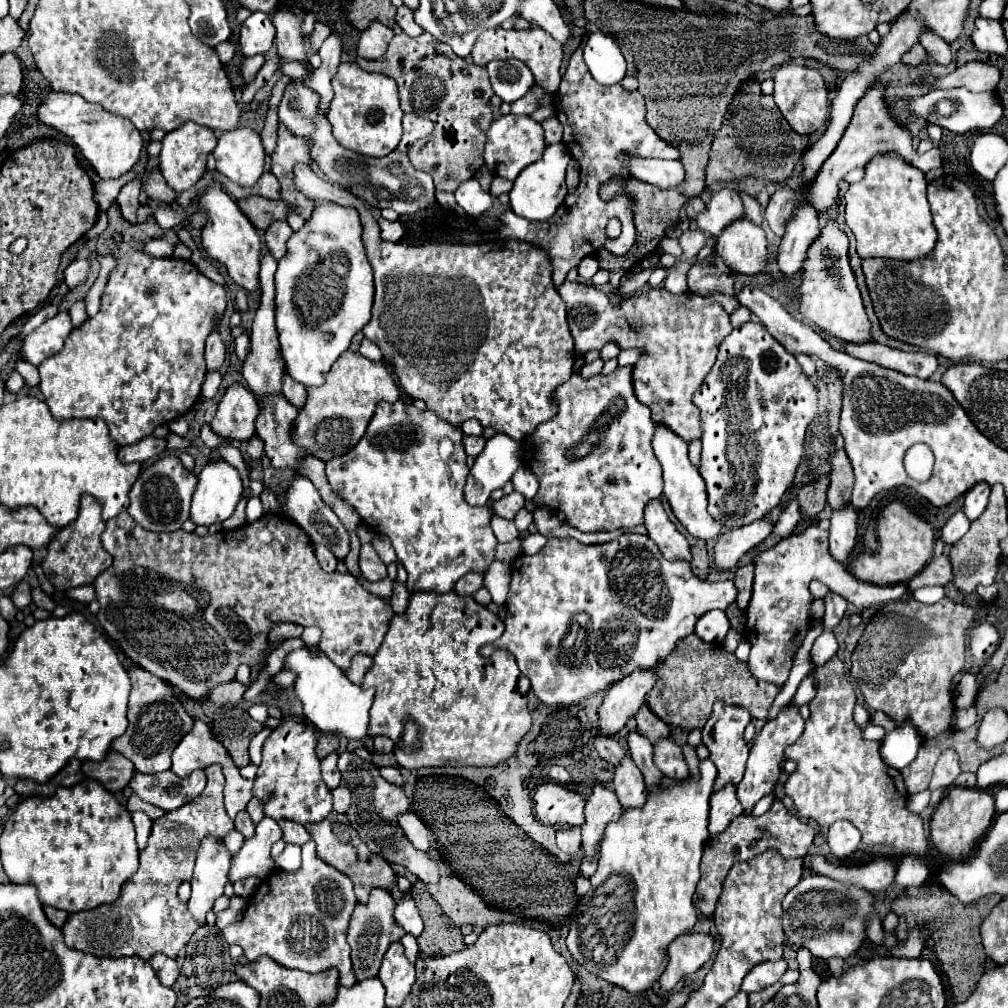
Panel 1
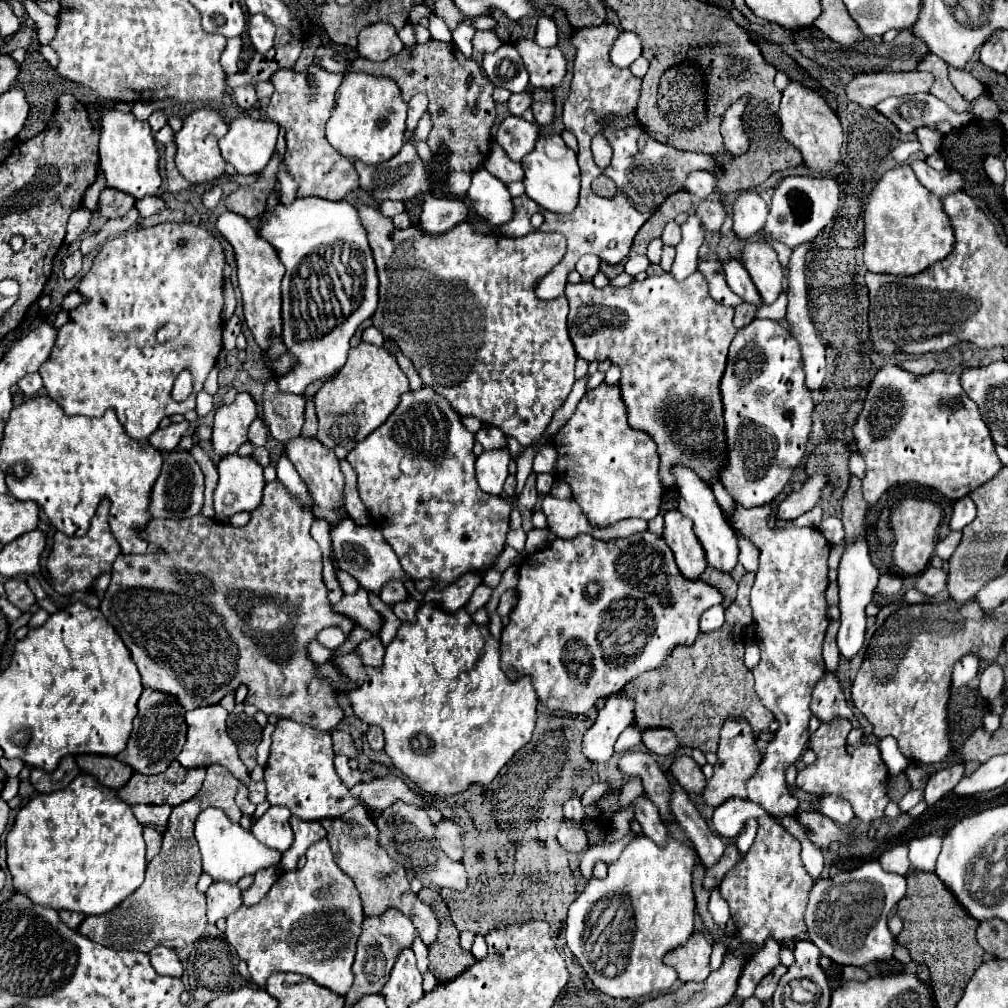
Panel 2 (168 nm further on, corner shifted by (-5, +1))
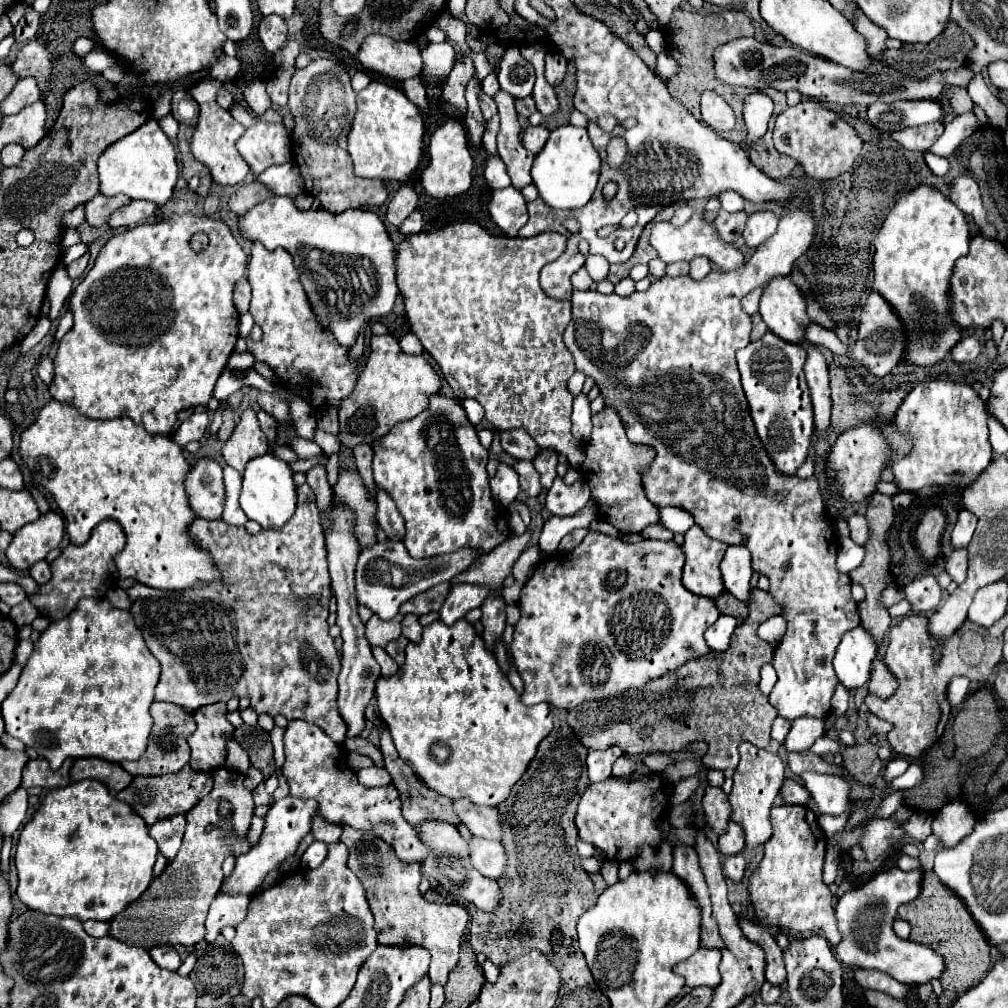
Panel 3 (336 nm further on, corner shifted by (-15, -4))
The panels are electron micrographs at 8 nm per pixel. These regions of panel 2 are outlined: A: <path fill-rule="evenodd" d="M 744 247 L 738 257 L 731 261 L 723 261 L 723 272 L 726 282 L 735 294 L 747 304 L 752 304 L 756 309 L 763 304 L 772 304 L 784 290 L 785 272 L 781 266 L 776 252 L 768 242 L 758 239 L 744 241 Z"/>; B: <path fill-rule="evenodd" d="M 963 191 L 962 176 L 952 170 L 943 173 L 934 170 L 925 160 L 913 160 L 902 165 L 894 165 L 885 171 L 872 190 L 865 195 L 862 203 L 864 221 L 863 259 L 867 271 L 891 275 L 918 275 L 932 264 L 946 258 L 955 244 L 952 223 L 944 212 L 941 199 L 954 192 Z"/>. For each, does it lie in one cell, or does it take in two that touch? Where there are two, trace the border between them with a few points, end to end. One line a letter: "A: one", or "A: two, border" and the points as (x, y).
A: two, border (737, 257), (749, 275), (763, 303)
B: two, border (909, 163), (917, 179), (941, 198)

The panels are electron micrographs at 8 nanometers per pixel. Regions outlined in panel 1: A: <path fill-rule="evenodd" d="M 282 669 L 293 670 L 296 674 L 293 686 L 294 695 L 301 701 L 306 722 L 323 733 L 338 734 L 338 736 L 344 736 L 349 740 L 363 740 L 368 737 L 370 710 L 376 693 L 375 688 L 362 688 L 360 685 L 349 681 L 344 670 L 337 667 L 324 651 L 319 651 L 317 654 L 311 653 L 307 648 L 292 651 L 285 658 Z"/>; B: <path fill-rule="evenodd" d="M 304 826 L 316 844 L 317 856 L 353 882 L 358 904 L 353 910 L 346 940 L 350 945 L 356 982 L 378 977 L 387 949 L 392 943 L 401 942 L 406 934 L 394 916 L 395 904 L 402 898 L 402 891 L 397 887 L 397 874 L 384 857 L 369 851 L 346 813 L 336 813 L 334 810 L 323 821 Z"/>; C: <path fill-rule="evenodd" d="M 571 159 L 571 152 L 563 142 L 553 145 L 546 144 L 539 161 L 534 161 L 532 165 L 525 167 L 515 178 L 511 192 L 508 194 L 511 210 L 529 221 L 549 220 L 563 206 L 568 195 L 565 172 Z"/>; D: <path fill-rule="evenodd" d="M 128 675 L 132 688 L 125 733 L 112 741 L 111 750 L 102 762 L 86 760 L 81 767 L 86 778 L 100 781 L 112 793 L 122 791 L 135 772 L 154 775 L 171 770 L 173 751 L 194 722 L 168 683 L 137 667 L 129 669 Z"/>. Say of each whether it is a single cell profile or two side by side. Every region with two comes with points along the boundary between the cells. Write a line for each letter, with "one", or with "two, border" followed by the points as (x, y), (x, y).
A: one
B: two, border (358, 902), (366, 902), (370, 892), (377, 887), (386, 890), (395, 903)
C: one
D: two, border (111, 750), (120, 752), (132, 763), (136, 771)

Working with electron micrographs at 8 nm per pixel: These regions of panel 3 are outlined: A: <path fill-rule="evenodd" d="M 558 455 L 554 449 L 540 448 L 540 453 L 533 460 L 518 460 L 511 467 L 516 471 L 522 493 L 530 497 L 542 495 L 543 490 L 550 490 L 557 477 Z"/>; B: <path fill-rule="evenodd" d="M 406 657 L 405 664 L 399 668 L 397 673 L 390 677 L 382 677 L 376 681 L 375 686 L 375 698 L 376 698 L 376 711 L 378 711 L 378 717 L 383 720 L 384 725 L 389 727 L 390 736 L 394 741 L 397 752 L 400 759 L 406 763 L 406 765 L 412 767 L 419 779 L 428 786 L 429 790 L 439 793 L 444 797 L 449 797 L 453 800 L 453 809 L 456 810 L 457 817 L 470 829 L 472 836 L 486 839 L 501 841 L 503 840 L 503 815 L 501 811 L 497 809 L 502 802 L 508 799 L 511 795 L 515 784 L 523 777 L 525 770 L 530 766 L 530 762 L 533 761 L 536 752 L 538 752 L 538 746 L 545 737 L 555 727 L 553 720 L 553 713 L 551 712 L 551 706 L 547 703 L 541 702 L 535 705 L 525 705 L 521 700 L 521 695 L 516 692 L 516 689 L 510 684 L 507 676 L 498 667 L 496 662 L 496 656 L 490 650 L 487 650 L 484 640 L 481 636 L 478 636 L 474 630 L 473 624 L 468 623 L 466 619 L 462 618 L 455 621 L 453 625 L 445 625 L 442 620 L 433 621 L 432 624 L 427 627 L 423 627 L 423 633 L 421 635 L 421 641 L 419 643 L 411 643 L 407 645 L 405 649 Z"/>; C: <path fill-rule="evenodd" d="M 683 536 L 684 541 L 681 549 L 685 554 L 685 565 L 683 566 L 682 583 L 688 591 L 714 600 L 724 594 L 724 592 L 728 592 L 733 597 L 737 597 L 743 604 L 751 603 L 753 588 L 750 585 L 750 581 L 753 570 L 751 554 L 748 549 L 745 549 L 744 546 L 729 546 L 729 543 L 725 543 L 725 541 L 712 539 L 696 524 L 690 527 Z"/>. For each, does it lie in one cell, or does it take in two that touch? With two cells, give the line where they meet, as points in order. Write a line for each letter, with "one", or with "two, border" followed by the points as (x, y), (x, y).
A: two, border (533, 460), (533, 466), (539, 474), (539, 481), (543, 489)
B: two, border (453, 800), (464, 797), (476, 804), (490, 805), (496, 808)
C: two, border (729, 546), (724, 550), (719, 565), (723, 586), (726, 591)

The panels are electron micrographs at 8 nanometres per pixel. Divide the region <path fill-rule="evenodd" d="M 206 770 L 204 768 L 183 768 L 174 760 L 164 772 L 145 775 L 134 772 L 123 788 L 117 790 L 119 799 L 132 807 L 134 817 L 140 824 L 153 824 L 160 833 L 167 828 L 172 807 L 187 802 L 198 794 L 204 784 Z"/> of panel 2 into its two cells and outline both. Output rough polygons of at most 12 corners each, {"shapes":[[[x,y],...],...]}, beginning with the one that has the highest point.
{"shapes":[[[174,760],[164,772],[134,772],[119,799],[178,806],[198,794],[204,768]],[[135,804],[138,823],[153,824],[160,833],[167,828],[172,807]]]}

